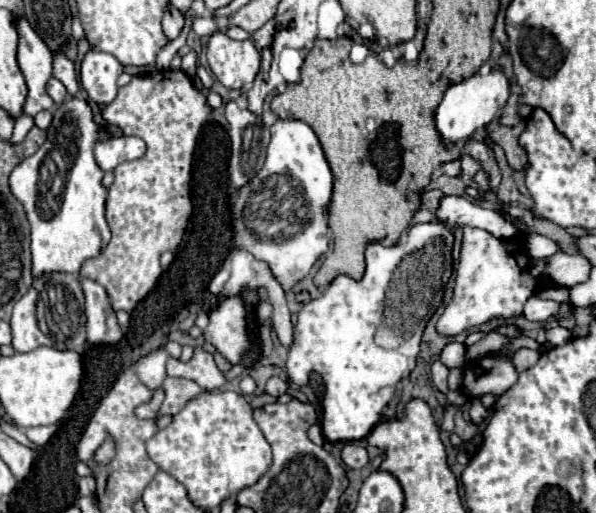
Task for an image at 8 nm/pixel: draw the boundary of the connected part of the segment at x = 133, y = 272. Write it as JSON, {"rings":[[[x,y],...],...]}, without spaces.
{"rings":[[[165,70],[159,76],[133,76],[133,80],[127,86],[119,88],[117,98],[103,110],[105,122],[119,122],[119,128],[125,136],[137,136],[147,144],[147,152],[139,160],[123,162],[115,168],[115,182],[109,188],[109,196],[105,202],[105,216],[113,232],[111,242],[101,250],[97,258],[87,260],[79,270],[79,278],[87,276],[107,290],[115,310],[131,312],[149,294],[149,290],[161,276],[159,256],[169,250],[173,252],[185,234],[193,210],[190,194],[193,150],[197,132],[209,120],[209,114],[211,110],[205,104],[205,94],[199,92],[181,70]]]}

